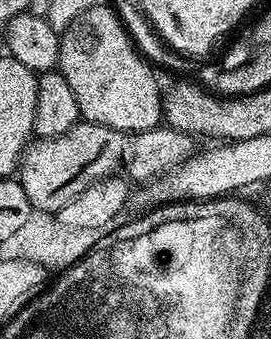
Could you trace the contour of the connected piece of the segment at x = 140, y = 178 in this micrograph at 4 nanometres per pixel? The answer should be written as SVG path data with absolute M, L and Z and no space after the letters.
M80 120L75 126L68 128L66 134L55 138L35 137L27 142L26 147L22 150L22 159L18 161L16 179L23 186L24 193L28 196L35 211L57 212L60 208L64 208L64 204L68 204L68 200L76 200L76 196L80 196L80 192L84 192L84 188L96 184L102 178L117 175L119 173L118 165L121 162L123 168L126 169L125 177L131 183L143 182L146 184L153 179L162 177L167 170L180 165L185 158L189 158L191 154L195 153L194 142L195 139L191 135L179 130L171 130L165 124L159 125L153 130L130 133L124 130L113 130L104 124Z

